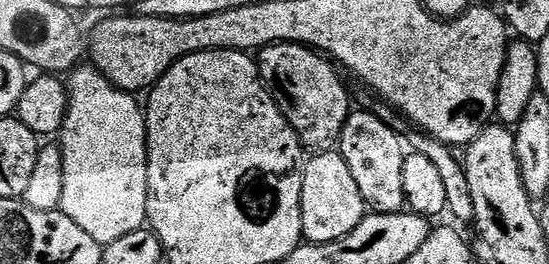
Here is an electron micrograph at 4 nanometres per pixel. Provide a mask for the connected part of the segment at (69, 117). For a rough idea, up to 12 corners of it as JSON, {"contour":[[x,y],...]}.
{"contour":[[69,74],[61,210],[105,247],[147,224],[146,115]]}

